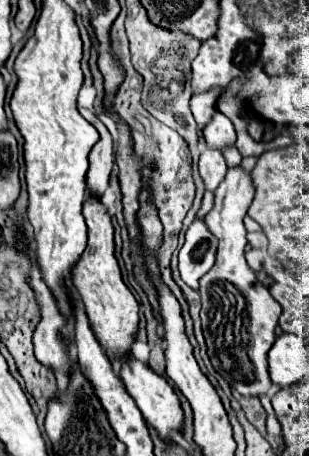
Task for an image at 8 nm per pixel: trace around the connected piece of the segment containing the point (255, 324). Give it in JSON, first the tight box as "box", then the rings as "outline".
{"box":[200,167,280,397],"outline":[[[230,167],[226,179],[216,189],[214,209],[206,215],[208,229],[218,237],[218,255],[214,269],[200,279],[202,297],[202,331],[208,345],[208,357],[214,369],[242,395],[260,397],[272,395],[274,385],[268,371],[268,349],[276,339],[276,325],[280,317],[280,303],[268,293],[268,289],[258,281],[256,273],[248,269],[244,247],[246,247],[246,227],[242,223],[248,205],[254,197],[254,185],[248,171]]]}

